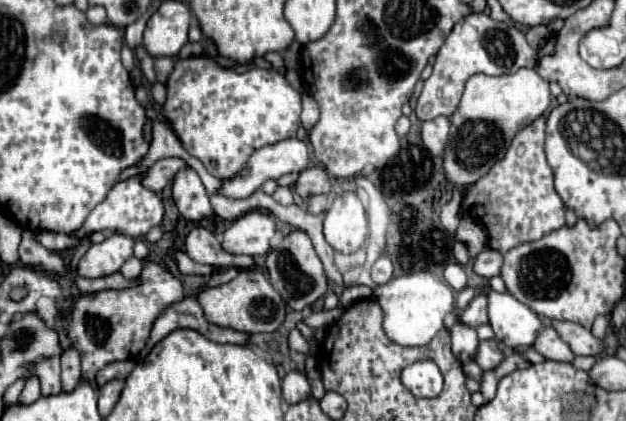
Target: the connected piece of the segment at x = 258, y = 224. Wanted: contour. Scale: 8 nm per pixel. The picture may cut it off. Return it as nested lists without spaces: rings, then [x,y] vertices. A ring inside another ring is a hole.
[[[250,211],[224,231],[222,247],[232,255],[266,255],[274,233],[276,225],[268,213]]]

